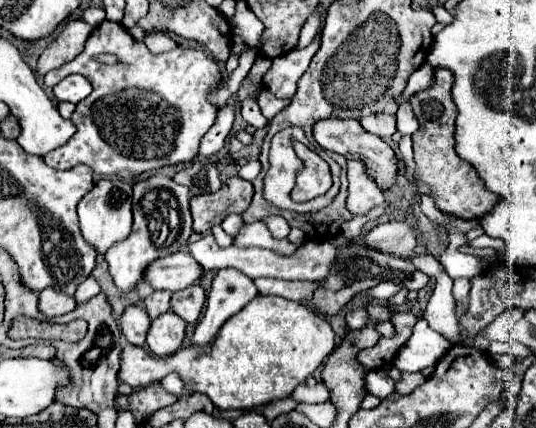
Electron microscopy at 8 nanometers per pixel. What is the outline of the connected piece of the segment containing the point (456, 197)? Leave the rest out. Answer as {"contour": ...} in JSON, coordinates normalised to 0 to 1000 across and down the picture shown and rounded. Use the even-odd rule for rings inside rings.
{"contour":[[[813,161],[810,199],[799,213],[787,213],[769,231],[772,269],[784,287],[772,329],[772,414],[806,442],[806,465],[813,484],[843,507],[854,512],[899,512],[918,484],[925,479],[925,460],[918,446],[907,442],[903,423],[892,414],[884,390],[858,371],[847,353],[847,283],[854,255],[843,236],[840,208],[847,194],[847,175],[836,161]]]}

